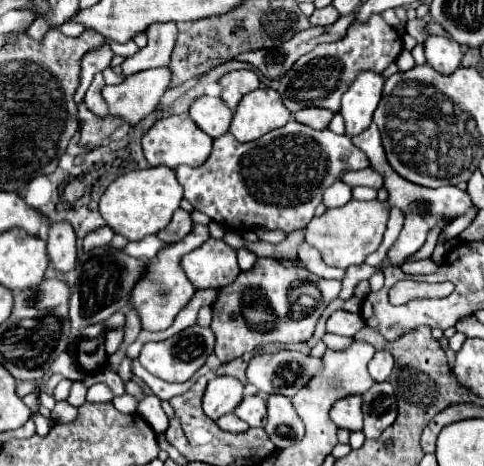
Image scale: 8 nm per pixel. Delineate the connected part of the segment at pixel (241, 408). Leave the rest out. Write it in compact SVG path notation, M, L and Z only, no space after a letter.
M245 396L243 400L241 400L241 404L235 408L235 414L241 418L241 420L245 420L251 428L263 428L265 426L265 412L267 412L267 408L265 408L265 398L261 398L261 396Z

